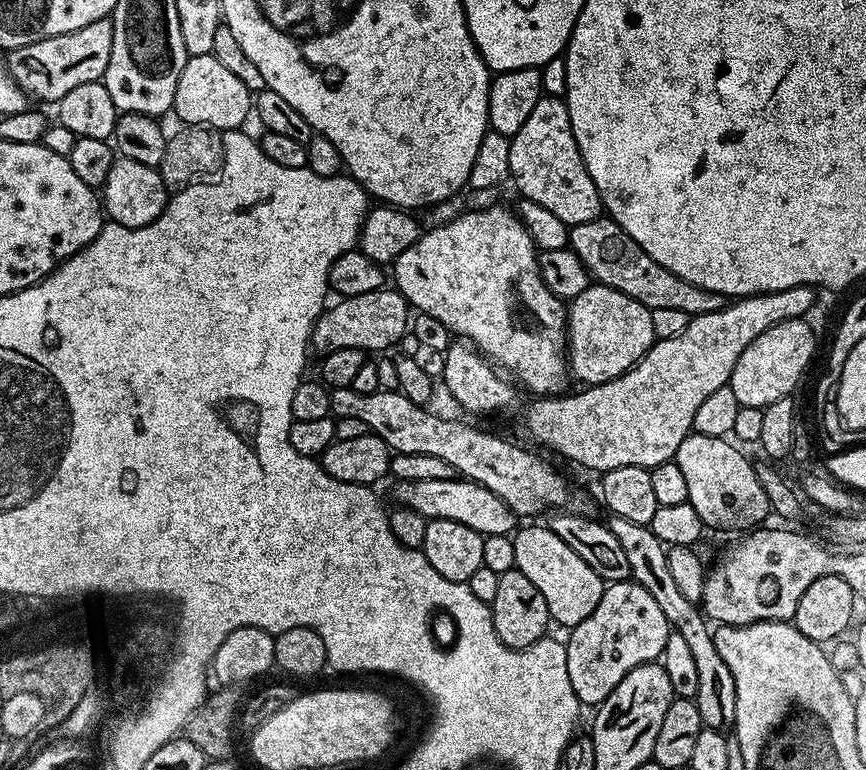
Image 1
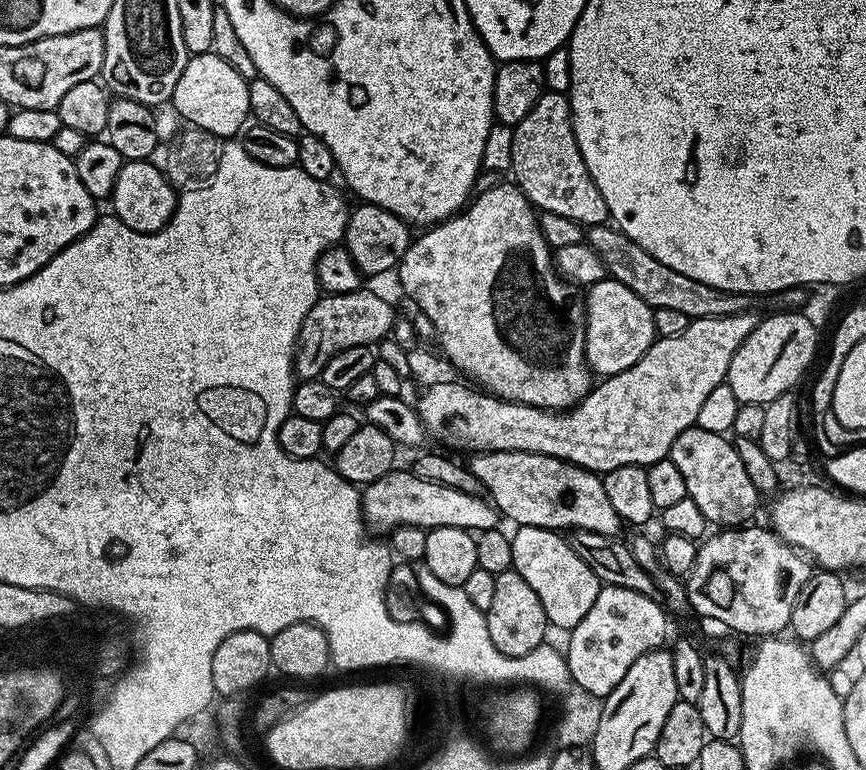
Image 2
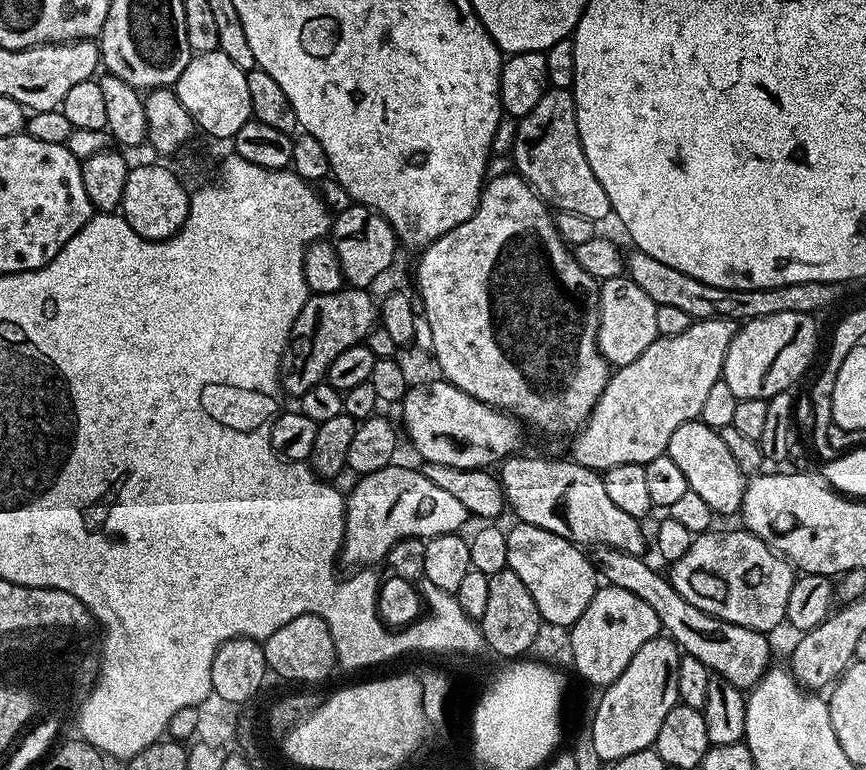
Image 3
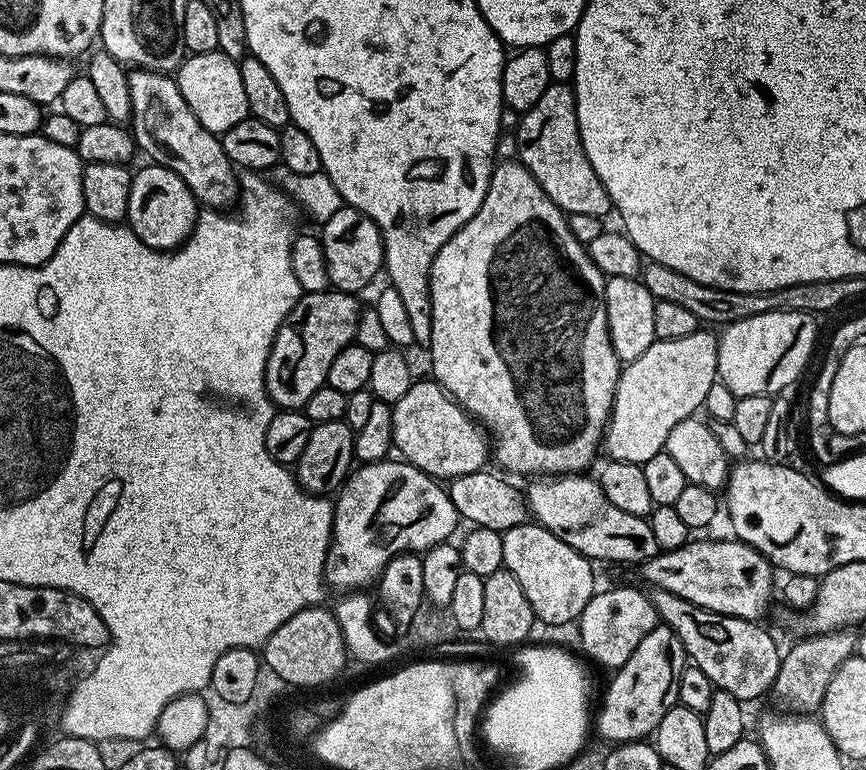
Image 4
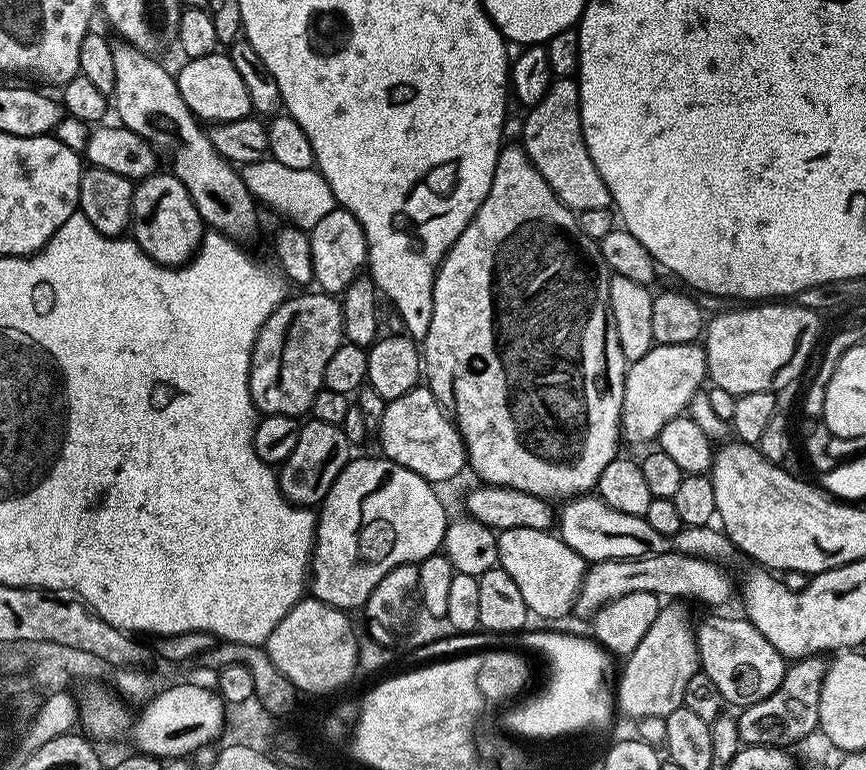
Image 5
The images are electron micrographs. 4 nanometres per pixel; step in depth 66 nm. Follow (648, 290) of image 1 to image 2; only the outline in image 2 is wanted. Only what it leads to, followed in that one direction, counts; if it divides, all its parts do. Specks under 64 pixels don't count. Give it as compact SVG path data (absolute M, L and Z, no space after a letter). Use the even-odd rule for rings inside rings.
M608 224L589 227L586 232L586 243L602 258L604 271L609 277L622 286L630 286L642 302L646 302L653 310L679 310L686 314L689 321L702 318L718 318L733 316L739 312L747 312L753 306L753 297L747 292L727 292L714 286L706 286L706 282L694 282L694 278L686 278L686 274L678 274L678 270L670 270L670 266L662 266L658 258L646 254L638 242L634 242L626 233Z

